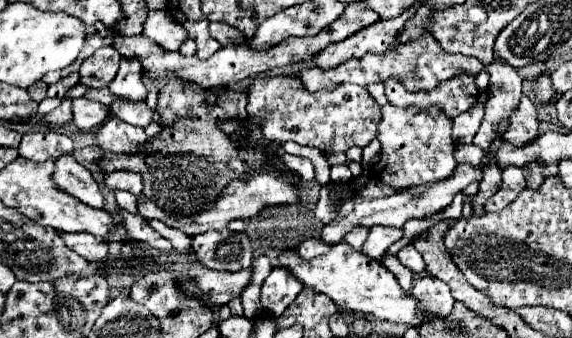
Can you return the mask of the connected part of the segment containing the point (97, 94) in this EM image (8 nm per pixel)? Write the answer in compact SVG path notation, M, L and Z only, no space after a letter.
M103 87L103 89L91 89L85 97L87 97L87 99L93 99L93 101L99 101L99 103L103 103L103 105L111 105L113 101L121 99L121 97L113 95L107 87Z

